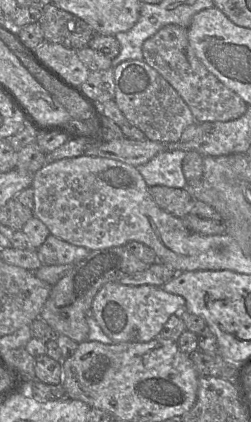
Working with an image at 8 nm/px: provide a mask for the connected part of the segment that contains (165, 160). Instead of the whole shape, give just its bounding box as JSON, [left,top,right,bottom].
[135,150,186,188]

